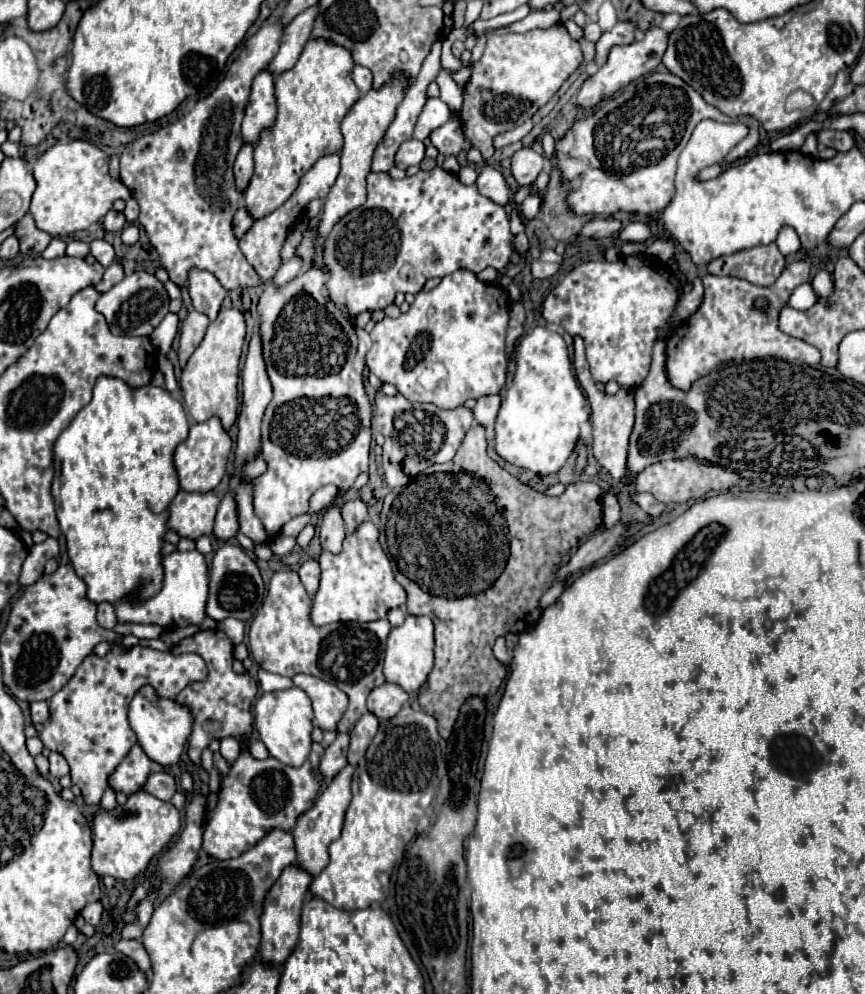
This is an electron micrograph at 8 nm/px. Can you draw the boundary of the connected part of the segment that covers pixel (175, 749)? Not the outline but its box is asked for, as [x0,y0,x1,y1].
[128,687,192,767]

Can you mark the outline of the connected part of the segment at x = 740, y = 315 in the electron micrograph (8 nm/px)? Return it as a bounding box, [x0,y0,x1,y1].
[666,261,820,391]

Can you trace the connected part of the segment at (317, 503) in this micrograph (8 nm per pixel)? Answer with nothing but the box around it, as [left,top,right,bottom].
[309,485,338,526]

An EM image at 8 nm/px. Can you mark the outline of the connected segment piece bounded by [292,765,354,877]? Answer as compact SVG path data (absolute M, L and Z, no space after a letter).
M346 765L332 779L332 783L318 795L314 805L298 817L296 827L292 831L294 841L296 841L296 851L298 851L298 865L302 869L306 869L308 873L312 873L314 877L320 875L320 871L328 865L328 847L330 847L332 841L336 841L340 837L342 823L344 823L344 813L346 813L346 807L348 807L348 803L352 799L352 791L350 791L352 773L354 773L354 767Z

